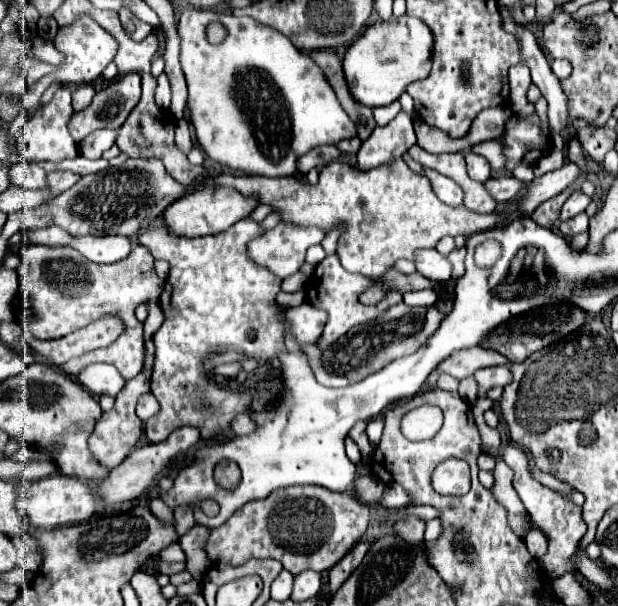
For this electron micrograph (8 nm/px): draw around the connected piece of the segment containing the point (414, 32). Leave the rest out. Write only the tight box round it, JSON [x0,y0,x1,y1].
[343,16,433,108]

